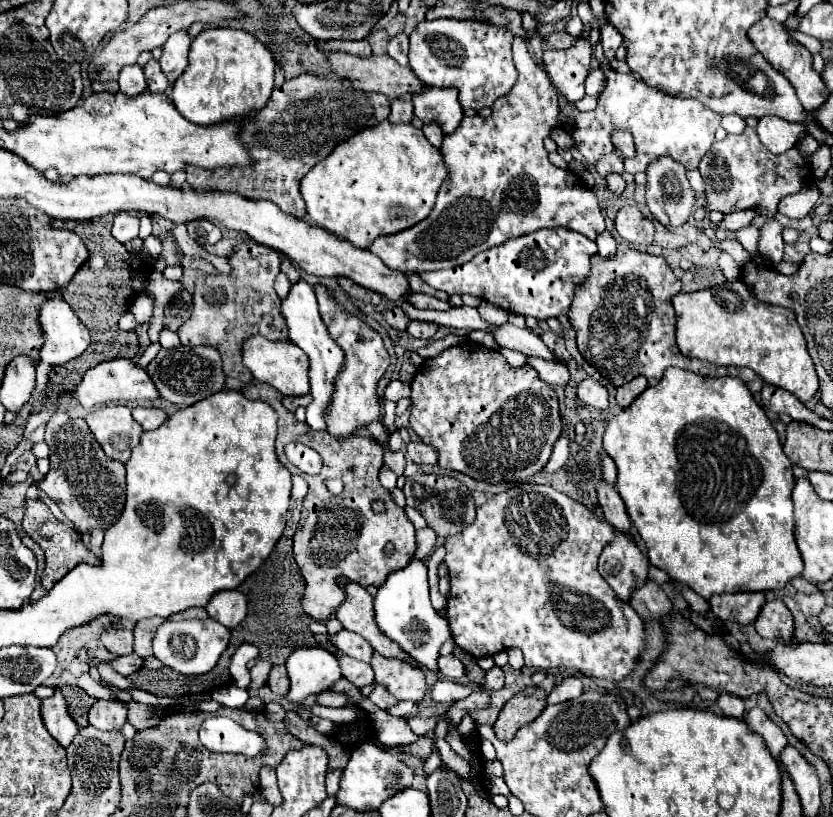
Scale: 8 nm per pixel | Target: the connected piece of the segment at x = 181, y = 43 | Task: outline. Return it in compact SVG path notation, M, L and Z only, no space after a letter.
M182 29L180 33L172 33L168 41L164 43L164 53L160 57L162 71L168 75L170 85L182 75L182 71L188 65L188 49L190 49L190 35L188 29Z

